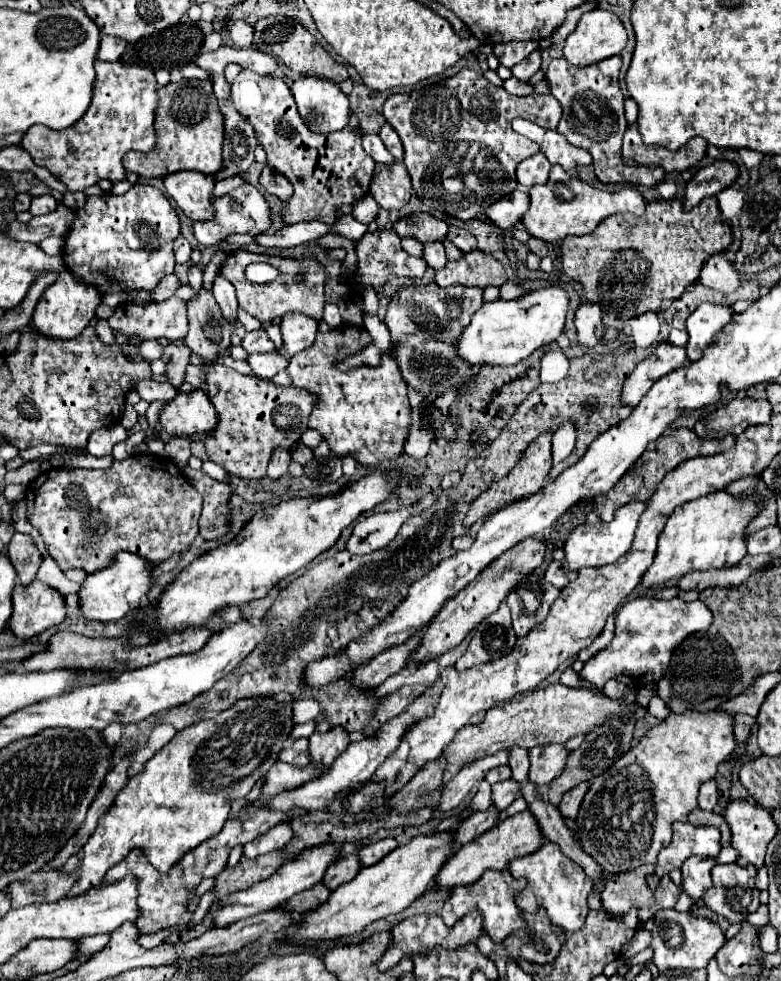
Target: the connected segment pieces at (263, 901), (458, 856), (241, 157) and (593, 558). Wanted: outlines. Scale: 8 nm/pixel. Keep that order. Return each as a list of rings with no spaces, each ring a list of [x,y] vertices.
[[[323,844],[323,846],[313,846],[303,850],[303,858],[299,858],[299,862],[287,862],[287,866],[279,868],[273,878],[261,880],[257,884],[253,884],[247,890],[239,890],[239,892],[231,892],[227,894],[223,900],[213,902],[209,908],[209,914],[213,914],[213,928],[227,928],[233,922],[241,920],[241,918],[249,918],[249,916],[257,916],[261,912],[267,912],[283,902],[287,902],[291,896],[311,888],[313,884],[323,880],[323,874],[327,870],[327,866],[331,862],[335,862],[337,858],[337,848],[333,844]]]
[[[523,810],[511,818],[505,818],[503,822],[493,826],[491,830],[483,832],[479,838],[471,840],[469,844],[461,846],[459,852],[455,852],[451,856],[451,862],[447,862],[447,866],[439,872],[439,878],[435,880],[435,884],[445,890],[449,890],[451,886],[457,886],[457,884],[463,884],[463,886],[473,884],[475,880],[481,878],[481,874],[485,870],[489,870],[489,868],[491,870],[505,870],[509,866],[509,860],[539,850],[543,840],[545,840],[545,836],[543,836],[535,816],[529,810]]]
[[[223,102],[221,114],[225,118],[225,142],[223,142],[223,168],[215,174],[215,180],[225,180],[247,172],[255,162],[255,148],[257,136],[255,128],[245,120],[245,116],[237,114],[235,110],[227,110]]]
[[[633,500],[627,506],[619,508],[615,512],[615,518],[611,522],[595,522],[595,524],[583,524],[573,530],[573,534],[565,542],[565,560],[571,566],[571,570],[579,570],[585,566],[605,566],[619,560],[631,546],[633,534],[639,522],[639,516],[645,512],[647,504]]]

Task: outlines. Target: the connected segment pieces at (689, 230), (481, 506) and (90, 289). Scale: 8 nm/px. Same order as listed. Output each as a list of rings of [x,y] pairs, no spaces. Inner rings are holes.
[[[715,196],[705,198],[693,210],[683,210],[683,200],[655,200],[649,202],[649,214],[637,218],[633,214],[607,216],[595,234],[565,236],[561,250],[561,270],[571,280],[577,280],[585,288],[587,300],[599,304],[609,316],[629,320],[647,310],[659,312],[663,300],[679,298],[689,284],[699,278],[699,266],[715,254],[715,250],[727,250],[731,244],[731,224],[723,218]]]
[[[543,432],[533,442],[529,442],[527,450],[523,452],[517,466],[511,470],[511,474],[507,474],[499,482],[493,482],[489,486],[489,490],[485,490],[483,494],[479,494],[479,498],[475,498],[475,502],[471,504],[471,508],[469,508],[469,512],[467,512],[465,520],[463,520],[465,526],[475,524],[483,516],[487,516],[487,514],[499,510],[501,506],[509,504],[511,500],[521,500],[521,498],[527,498],[527,496],[539,492],[543,488],[543,480],[547,478],[549,470],[551,470],[551,432]]]
[[[65,270],[57,276],[57,280],[43,292],[41,300],[37,302],[37,308],[35,308],[35,314],[33,314],[33,320],[31,320],[31,326],[35,326],[41,334],[45,336],[51,336],[51,338],[63,338],[63,340],[69,340],[69,338],[77,338],[83,328],[93,320],[95,316],[95,308],[99,306],[99,300],[101,298],[101,290],[93,284],[85,284],[81,280],[75,278],[73,272]]]

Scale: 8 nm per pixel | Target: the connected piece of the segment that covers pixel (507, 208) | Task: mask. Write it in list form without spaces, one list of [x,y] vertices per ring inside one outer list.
[[[515,190],[507,198],[501,198],[499,202],[493,202],[487,208],[487,216],[493,224],[497,224],[503,230],[509,230],[515,226],[523,214],[529,210],[529,194]]]

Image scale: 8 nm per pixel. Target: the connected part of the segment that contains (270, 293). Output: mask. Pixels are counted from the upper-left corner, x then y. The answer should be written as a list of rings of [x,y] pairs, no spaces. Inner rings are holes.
[[[237,250],[231,252],[225,262],[221,264],[221,272],[227,280],[231,280],[231,284],[237,290],[237,298],[239,298],[239,306],[249,312],[253,318],[257,318],[259,322],[275,322],[279,318],[283,318],[285,314],[291,312],[299,312],[305,316],[311,316],[315,320],[323,318],[323,308],[325,308],[325,298],[323,298],[323,286],[327,280],[327,272],[325,266],[311,256],[301,256],[301,258],[285,258],[285,256],[271,256],[271,254],[253,254],[247,250]],[[251,262],[267,262],[271,266],[275,266],[277,270],[281,270],[281,278],[267,282],[267,284],[253,284],[245,278],[245,268]],[[297,272],[305,272],[305,282],[297,284],[293,280],[293,276]]]

